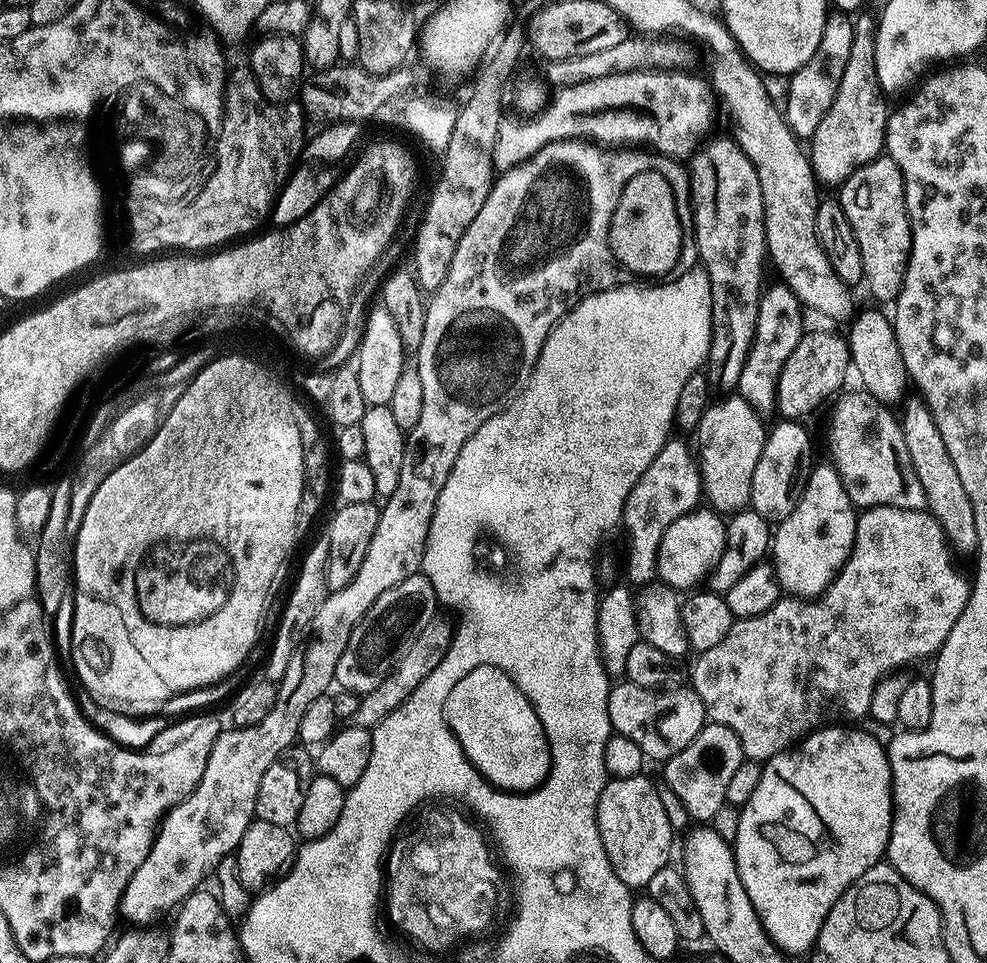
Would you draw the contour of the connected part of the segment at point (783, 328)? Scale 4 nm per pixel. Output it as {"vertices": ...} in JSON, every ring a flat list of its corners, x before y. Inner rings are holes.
{"vertices":[[783,282,775,283,769,283,763,289,756,319,756,333,752,336,748,357,736,383,738,395,764,418,777,411,776,387,780,381,782,366,786,366,786,358,794,354,794,346,798,346,806,331,804,325,806,312,800,299]]}

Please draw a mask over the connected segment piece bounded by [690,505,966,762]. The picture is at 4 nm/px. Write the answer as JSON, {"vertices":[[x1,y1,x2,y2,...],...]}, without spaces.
{"vertices":[[878,505,877,507,880,512,871,512,869,508,863,509,868,513,868,516,863,512,859,513,864,517,864,520,857,516,856,527,860,530,860,544,855,541,852,543,852,549,856,551,856,556,849,553,848,557,852,559,852,564,845,561,839,570,844,573,844,576,837,572,833,577,832,581,836,583,836,588,831,588,832,592,825,588,828,596,823,592,819,593,824,597,824,600,820,598,820,604,781,604,777,601,780,608,776,608,776,612,772,612,772,616,764,615,764,620,745,616,748,624,740,623,740,628,736,628,736,632,726,634,726,638,722,638,722,642,718,642,718,646,710,646,710,650,701,652,695,657,696,665,692,668,692,680,690,680,691,688,698,694,698,698,702,698,707,719,711,723,730,726,730,730,734,730,734,734,738,734,740,745,747,759,763,762,774,758,779,752,788,751,789,748,803,740,805,736,815,732,816,729,847,721,844,720,847,716,852,719,849,721,859,721,856,719,866,715,868,707,872,704,876,683,891,668,896,668,899,664,908,664,911,660,920,660,923,656,928,655,931,657,939,652,940,647,944,645,944,639,950,634,954,622,958,622,956,612,962,614,960,604,966,606,964,584,960,584,960,580,956,580,956,576,952,576,957,565,954,563,948,568,948,565,954,562,954,556,952,552,944,556,944,547,949,544,940,544,940,534,944,531,942,524,936,528,937,524,932,524,932,520,928,520,932,513,927,510,924,515,916,516,919,510,901,508,898,512,888,512,890,506]]}

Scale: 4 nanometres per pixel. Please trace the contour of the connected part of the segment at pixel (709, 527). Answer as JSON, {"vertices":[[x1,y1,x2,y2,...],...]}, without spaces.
{"vertices":[[700,506,695,511,682,514,680,518,666,527,666,532,662,536,657,553,657,577,677,590,695,589,699,585,696,583,699,580,700,583,705,581,712,568,715,567,717,559,721,557,727,537,725,521,718,512]]}

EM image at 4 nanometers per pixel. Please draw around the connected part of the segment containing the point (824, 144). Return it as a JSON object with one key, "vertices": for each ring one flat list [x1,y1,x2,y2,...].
{"vertices":[[860,14,854,20,854,43,850,46,850,62,842,74,842,86,826,110,826,118,818,122,810,141,812,170,821,181,833,186,843,184,846,177,885,151,884,131,888,125,890,108,884,105,885,97,880,91,876,69,877,17]]}

